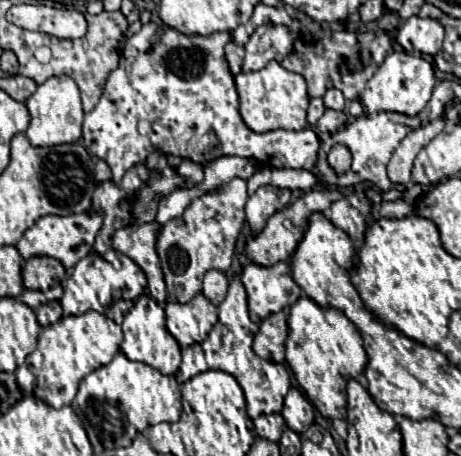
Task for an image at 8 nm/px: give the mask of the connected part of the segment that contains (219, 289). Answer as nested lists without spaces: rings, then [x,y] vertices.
[[[208,271],[204,275],[204,287],[202,287],[202,293],[214,303],[214,305],[220,305],[226,297],[226,291],[228,291],[228,279],[224,273],[220,271]]]

